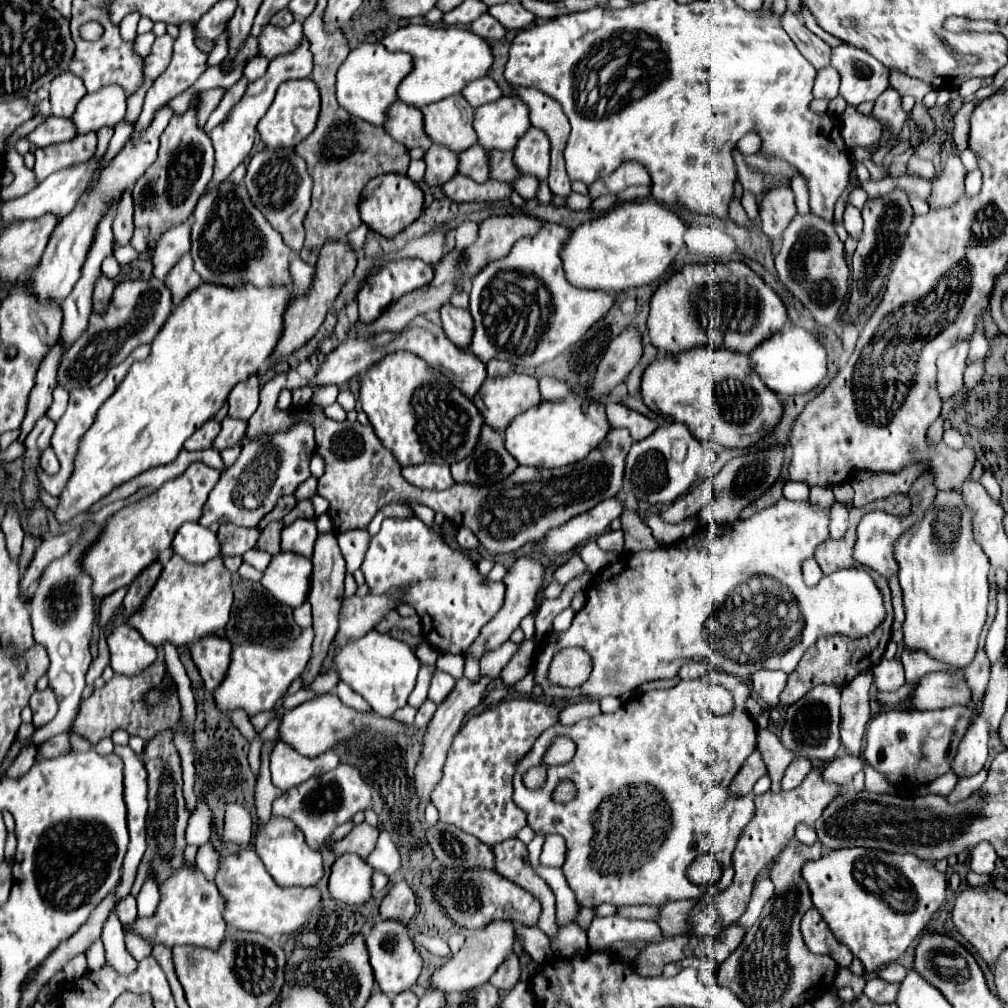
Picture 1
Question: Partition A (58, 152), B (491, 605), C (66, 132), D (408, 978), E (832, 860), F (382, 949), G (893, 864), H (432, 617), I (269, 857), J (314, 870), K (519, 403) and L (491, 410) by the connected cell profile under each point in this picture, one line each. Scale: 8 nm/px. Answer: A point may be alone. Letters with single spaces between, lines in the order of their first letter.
A
B H
C
D F
E G
I J
K L

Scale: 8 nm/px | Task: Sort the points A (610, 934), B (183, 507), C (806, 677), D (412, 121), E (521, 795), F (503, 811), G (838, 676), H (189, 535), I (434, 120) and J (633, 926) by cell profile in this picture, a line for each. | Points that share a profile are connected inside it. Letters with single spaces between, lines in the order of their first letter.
A J
B
C G
D
E
F
H
I

